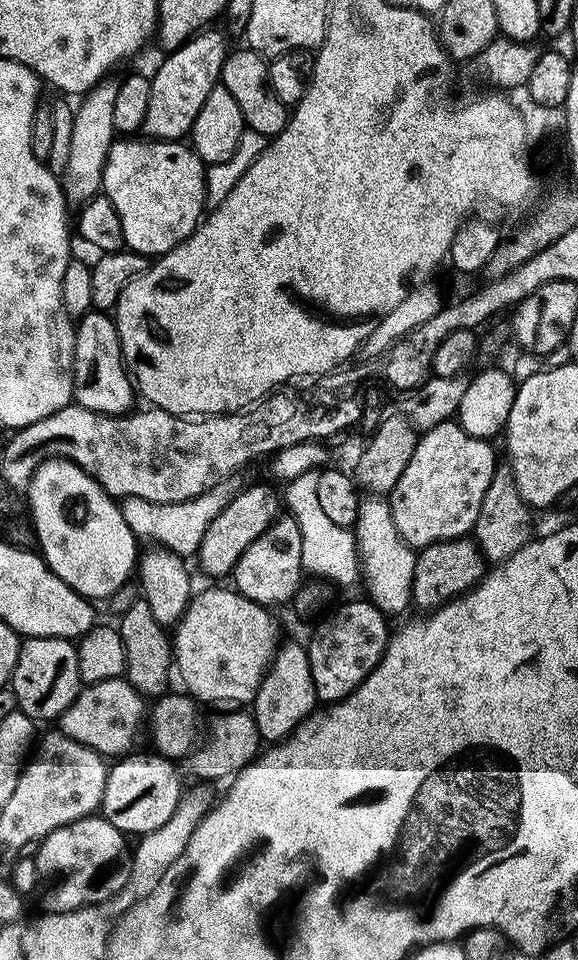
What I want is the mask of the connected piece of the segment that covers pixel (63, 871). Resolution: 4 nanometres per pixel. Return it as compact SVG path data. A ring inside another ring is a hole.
M103 815L83 816L61 828L54 830L40 841L40 851L35 857L39 875L46 881L52 880L53 909L62 912L75 912L77 908L100 906L103 900L116 896L129 887L130 844L127 844L125 833L120 832Z

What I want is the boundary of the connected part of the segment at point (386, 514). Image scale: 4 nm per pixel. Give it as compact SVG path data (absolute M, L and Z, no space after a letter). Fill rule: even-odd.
M361 503L354 525L358 568L362 573L362 584L368 587L367 599L379 612L400 612L412 602L412 579L417 553L402 539L394 526L391 503Z

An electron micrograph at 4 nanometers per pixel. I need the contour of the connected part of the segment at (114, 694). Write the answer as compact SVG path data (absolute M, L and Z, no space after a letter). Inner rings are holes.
M117 678L81 687L76 694L76 700L60 713L58 728L70 739L90 746L103 757L116 758L131 749L128 747L131 746L136 731L139 728L141 731L145 716L145 697L136 692L134 686L128 683L127 679Z

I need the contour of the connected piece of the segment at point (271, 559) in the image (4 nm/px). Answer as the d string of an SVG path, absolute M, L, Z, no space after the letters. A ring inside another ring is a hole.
M280 514L269 524L268 529L238 558L238 562L232 567L230 573L231 583L235 591L241 596L250 598L255 604L273 606L272 604L284 604L293 599L297 588L302 583L302 530L298 530L298 522L290 514Z

